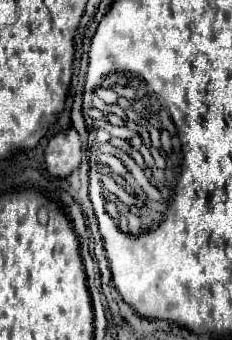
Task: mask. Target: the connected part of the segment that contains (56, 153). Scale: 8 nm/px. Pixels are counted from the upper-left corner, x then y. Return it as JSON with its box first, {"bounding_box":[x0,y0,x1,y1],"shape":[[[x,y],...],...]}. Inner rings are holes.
{"bounding_box":[44,128,82,178],"shape":[[[68,128],[50,138],[44,152],[44,162],[48,174],[56,178],[68,178],[72,172],[76,172],[82,162],[78,132],[74,128]]]}

